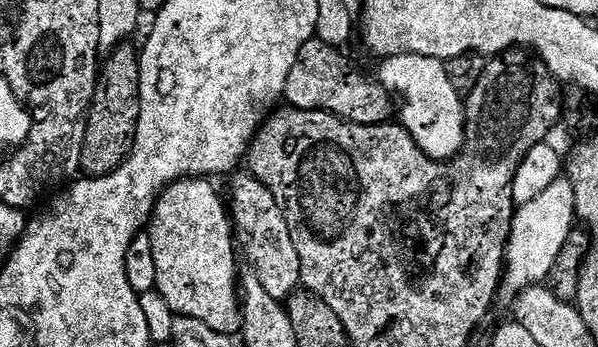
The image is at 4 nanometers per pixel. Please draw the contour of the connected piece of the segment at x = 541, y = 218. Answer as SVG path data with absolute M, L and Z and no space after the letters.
M565 176L556 178L535 200L516 207L513 231L505 248L504 293L506 290L511 296L517 296L531 284L541 284L548 279L563 244L567 244L570 234L574 233L576 217L575 191Z

